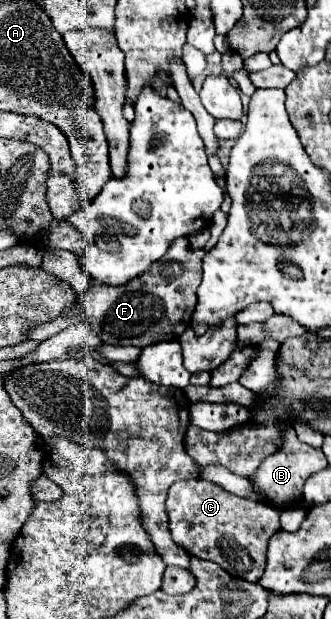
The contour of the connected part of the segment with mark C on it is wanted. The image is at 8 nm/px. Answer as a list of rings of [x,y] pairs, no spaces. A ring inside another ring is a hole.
[[[194,477],[194,479],[178,481],[168,489],[166,511],[170,517],[170,533],[172,533],[172,539],[176,545],[186,549],[190,555],[218,563],[232,577],[242,577],[246,581],[258,583],[258,579],[262,577],[264,567],[266,567],[268,539],[272,537],[274,531],[280,529],[280,521],[278,521],[278,517],[282,513],[280,509],[270,509],[268,505],[260,505],[260,503],[244,503],[242,497],[228,493],[220,485],[216,485],[204,477]]]

